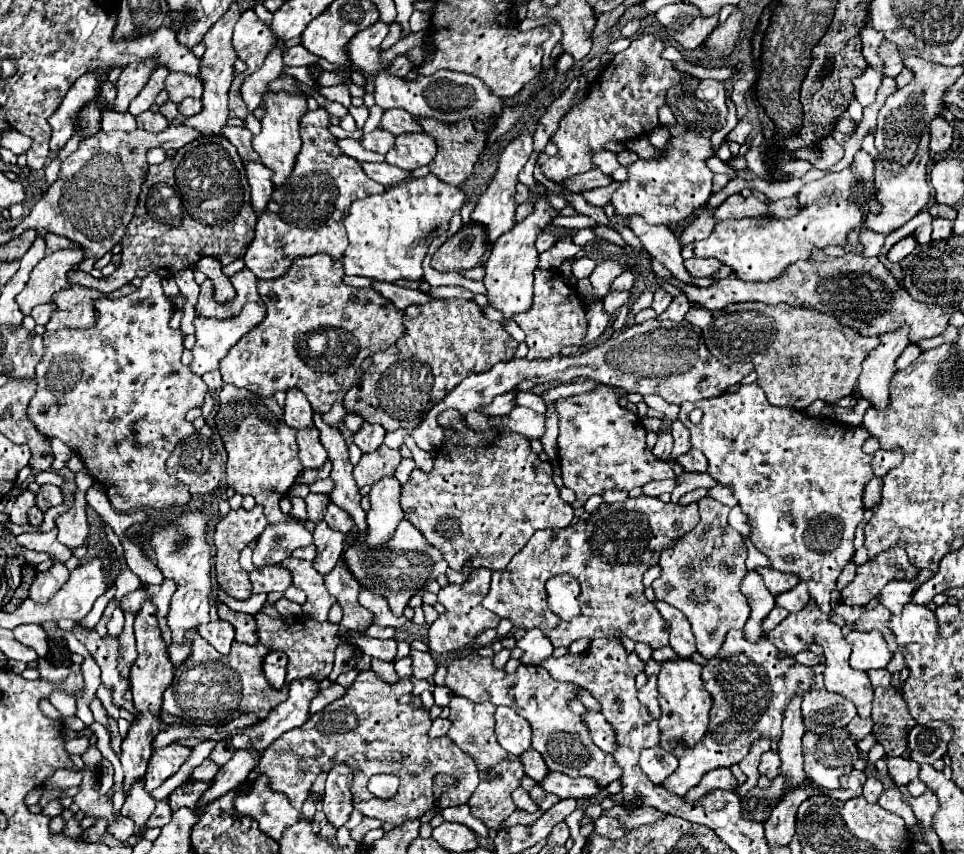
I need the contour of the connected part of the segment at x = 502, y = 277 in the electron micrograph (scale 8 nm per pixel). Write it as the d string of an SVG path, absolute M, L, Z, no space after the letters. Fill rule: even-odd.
M546 197L536 199L536 209L532 215L528 215L524 221L516 223L510 231L506 231L490 249L490 255L486 259L486 297L492 307L496 307L506 321L512 321L516 313L528 311L532 307L532 279L534 269L538 267L538 251L536 251L536 237L542 233L542 229L558 215L546 201Z

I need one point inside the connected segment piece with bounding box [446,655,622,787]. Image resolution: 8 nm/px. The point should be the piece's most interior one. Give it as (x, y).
(559, 735)

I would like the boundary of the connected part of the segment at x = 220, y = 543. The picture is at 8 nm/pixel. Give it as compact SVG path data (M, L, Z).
M256 505L252 511L244 511L244 509L230 511L224 519L220 519L220 523L215 527L214 545L216 545L216 575L218 575L218 583L234 599L252 597L250 577L248 577L248 571L244 571L240 566L239 557L241 551L251 541L262 535L266 525L268 525L268 521L266 521L266 517L262 513L262 507Z

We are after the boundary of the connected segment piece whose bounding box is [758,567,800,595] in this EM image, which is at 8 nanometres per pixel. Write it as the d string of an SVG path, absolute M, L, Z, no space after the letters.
M760 567L758 573L762 575L762 579L764 579L764 583L766 583L766 587L770 589L772 595L780 595L784 591L790 591L800 581L798 575L782 573L782 571L776 571L772 567Z

